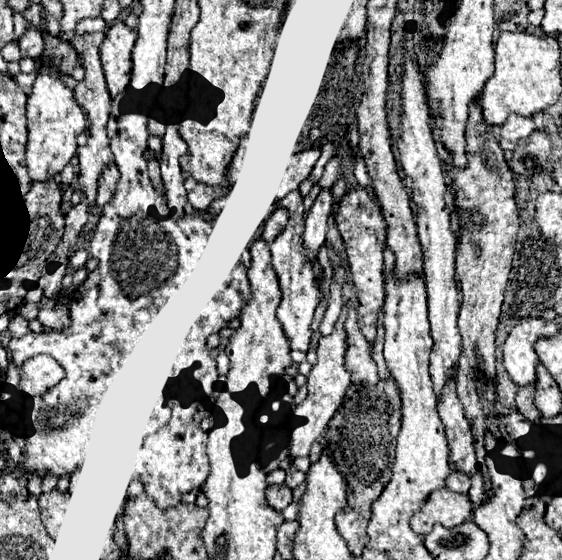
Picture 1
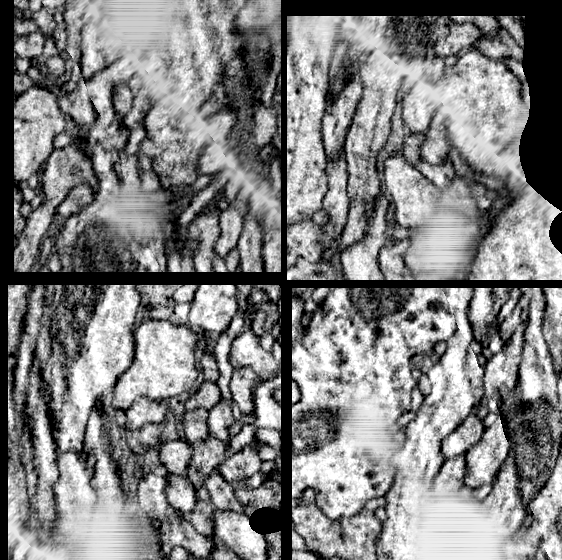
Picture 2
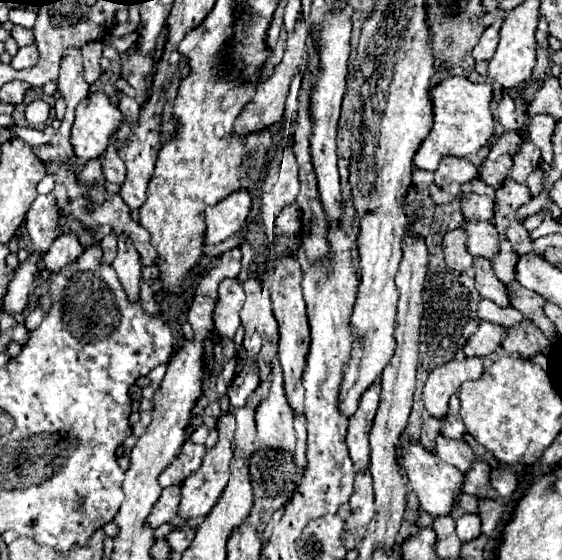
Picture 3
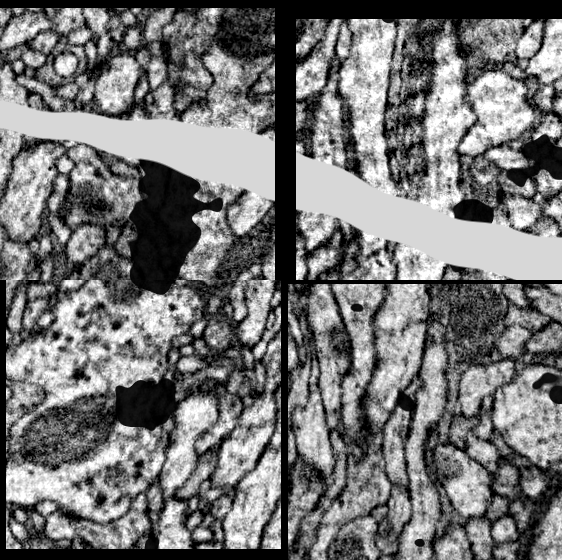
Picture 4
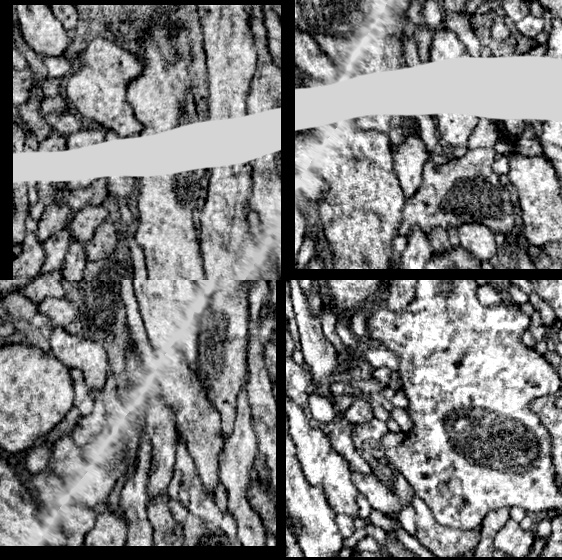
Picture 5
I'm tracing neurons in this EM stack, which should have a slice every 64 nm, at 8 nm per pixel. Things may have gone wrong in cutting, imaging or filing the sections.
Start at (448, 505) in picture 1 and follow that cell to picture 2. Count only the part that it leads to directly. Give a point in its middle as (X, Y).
(302, 240)

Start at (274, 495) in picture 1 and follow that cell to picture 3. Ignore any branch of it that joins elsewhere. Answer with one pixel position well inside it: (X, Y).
(161, 551)

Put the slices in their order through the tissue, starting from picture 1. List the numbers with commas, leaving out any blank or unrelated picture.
1, 2, 3, 4, 5

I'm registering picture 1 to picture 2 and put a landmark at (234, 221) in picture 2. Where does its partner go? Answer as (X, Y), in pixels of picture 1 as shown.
(313, 238)

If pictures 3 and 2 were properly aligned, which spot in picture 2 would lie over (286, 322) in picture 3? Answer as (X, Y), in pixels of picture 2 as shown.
(553, 299)

